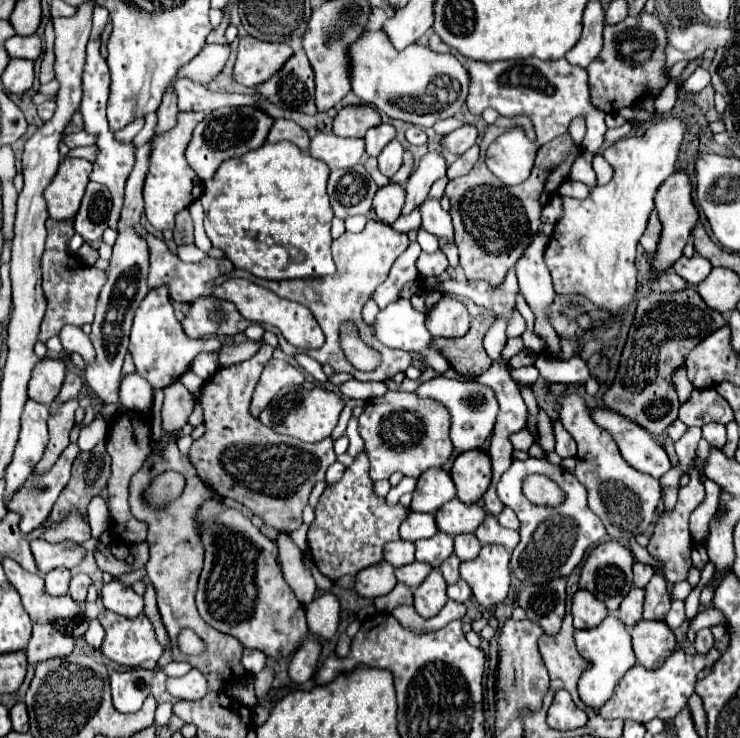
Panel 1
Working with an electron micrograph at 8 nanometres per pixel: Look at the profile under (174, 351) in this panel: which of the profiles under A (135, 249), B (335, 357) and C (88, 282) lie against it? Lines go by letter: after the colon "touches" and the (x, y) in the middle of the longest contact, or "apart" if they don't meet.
A: touches (132, 320)
B: apart
C: apart

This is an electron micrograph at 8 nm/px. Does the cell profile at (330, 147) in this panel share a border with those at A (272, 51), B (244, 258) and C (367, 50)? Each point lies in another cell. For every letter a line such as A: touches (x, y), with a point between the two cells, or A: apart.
A: apart
B: touches (319, 159)
C: apart

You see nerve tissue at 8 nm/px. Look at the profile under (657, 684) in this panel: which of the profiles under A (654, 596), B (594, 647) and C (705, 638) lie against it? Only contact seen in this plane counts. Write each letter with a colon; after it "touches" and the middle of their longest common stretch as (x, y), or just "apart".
A: apart
B: touches (616, 685)
C: touches (711, 646)

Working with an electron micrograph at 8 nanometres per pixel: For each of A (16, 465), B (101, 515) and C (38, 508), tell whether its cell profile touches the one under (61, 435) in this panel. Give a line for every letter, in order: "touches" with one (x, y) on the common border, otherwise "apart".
A: touches (45, 444)
B: apart
C: touches (54, 463)

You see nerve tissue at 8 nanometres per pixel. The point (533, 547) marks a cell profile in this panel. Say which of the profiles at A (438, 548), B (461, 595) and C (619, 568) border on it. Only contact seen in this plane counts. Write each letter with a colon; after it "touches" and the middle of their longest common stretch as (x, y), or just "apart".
A: apart
B: apart
C: touches (592, 547)

